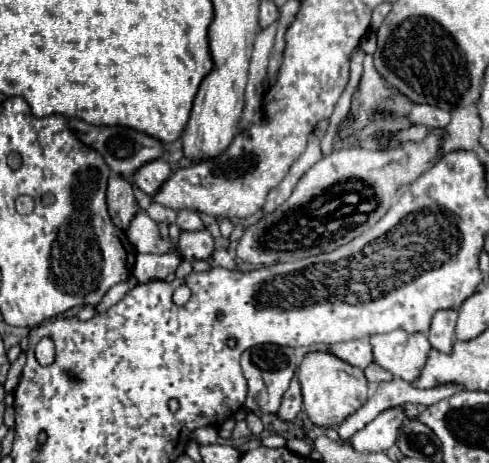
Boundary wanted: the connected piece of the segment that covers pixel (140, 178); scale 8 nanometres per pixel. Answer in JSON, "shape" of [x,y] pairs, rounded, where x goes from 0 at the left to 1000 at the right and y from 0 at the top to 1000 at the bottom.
{"shape":[[[323,341],[319,350],[294,354],[294,359],[274,376],[270,389],[274,389],[274,397],[278,397],[294,419],[315,423],[315,419],[327,410],[327,402],[348,384],[348,376],[352,376],[348,359],[344,359],[331,341]]]}

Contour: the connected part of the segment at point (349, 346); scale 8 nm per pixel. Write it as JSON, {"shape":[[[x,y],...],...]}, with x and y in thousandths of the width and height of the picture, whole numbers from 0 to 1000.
{"shape":[[[716,734],[716,739],[699,739],[699,743],[679,743],[679,747],[667,747],[663,756],[683,765],[695,778],[720,786],[720,790],[740,795],[740,799],[753,786],[765,782],[765,773],[761,773],[761,747],[757,747],[753,734]]]}

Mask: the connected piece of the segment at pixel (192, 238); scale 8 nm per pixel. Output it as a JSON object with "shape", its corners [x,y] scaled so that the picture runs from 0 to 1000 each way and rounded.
{"shape":[[[405,497],[405,501],[372,501],[368,518],[368,549],[384,562],[425,562],[438,544],[438,514],[425,497]]]}

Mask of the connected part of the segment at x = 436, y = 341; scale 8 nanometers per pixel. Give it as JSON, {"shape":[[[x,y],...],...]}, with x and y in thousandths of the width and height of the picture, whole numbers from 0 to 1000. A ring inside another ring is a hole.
{"shape":[[[896,670],[883,683],[879,713],[875,713],[875,734],[883,752],[916,765],[928,743],[928,708],[937,691],[937,670]]]}

